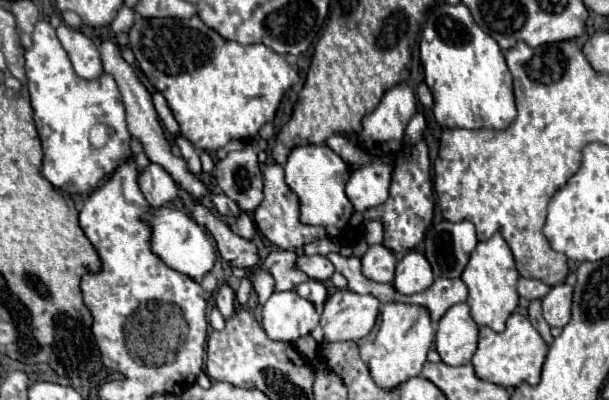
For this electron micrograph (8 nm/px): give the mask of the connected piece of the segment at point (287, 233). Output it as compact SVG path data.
M267 164L263 170L263 180L265 180L265 198L261 206L255 210L253 218L257 224L257 230L275 246L283 250L297 250L307 242L323 240L327 238L327 230L323 226L307 226L299 220L299 198L297 194L285 184L283 176L283 166L279 164Z

